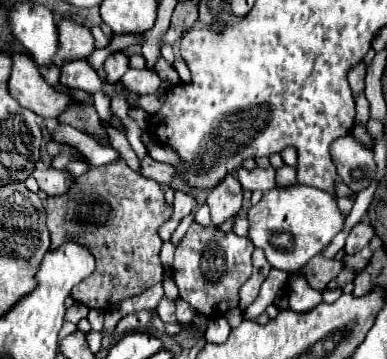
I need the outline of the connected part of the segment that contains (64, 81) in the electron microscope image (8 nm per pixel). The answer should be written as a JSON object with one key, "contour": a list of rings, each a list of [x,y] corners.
{"contour":[[[64,64],[60,68],[60,84],[62,86],[68,86],[68,88],[80,88],[80,90],[86,90],[86,92],[96,92],[100,88],[106,90],[106,94],[112,94],[112,90],[122,90],[126,96],[128,92],[122,88],[122,84],[102,84],[102,80],[98,78],[96,70],[90,68],[88,64]]]}

